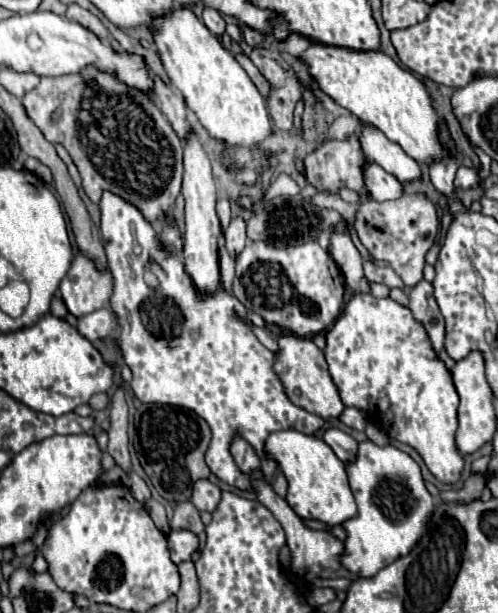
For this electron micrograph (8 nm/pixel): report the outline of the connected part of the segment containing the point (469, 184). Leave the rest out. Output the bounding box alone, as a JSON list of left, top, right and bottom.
[454,165,480,189]

